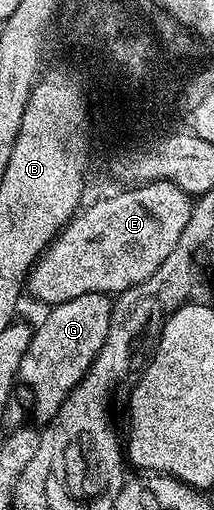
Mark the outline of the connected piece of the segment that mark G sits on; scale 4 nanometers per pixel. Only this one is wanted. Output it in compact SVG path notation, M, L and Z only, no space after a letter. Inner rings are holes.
M87 293L79 295L75 299L68 299L48 310L49 314L41 321L41 326L33 329L33 339L27 351L19 363L17 376L20 384L29 388L33 396L33 417L40 423L52 422L56 417L59 407L67 399L67 395L85 377L86 371L93 365L99 351L106 342L109 334L112 319L114 300L106 293Z

